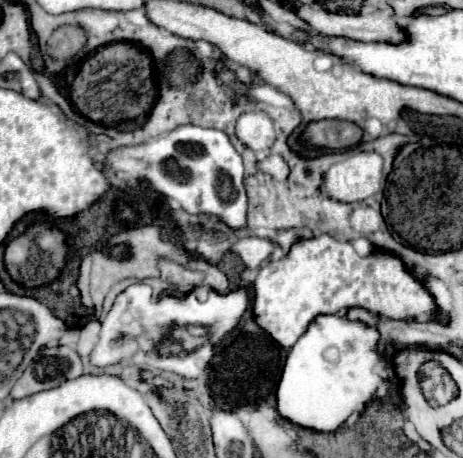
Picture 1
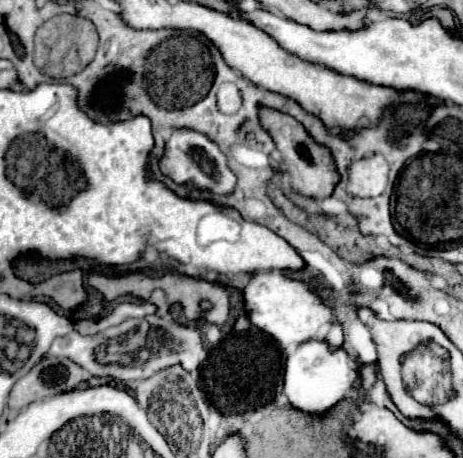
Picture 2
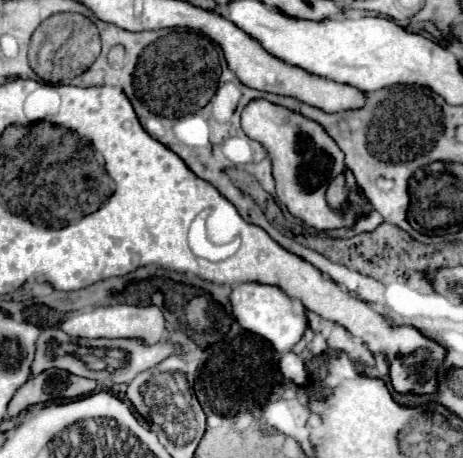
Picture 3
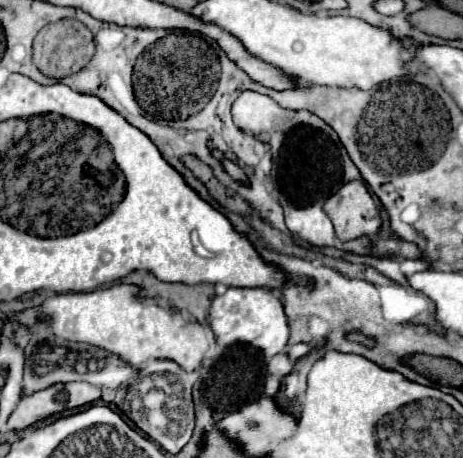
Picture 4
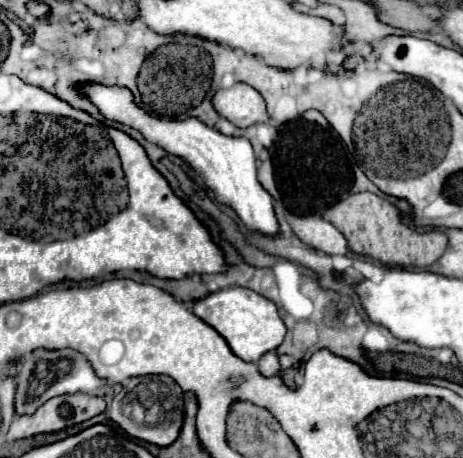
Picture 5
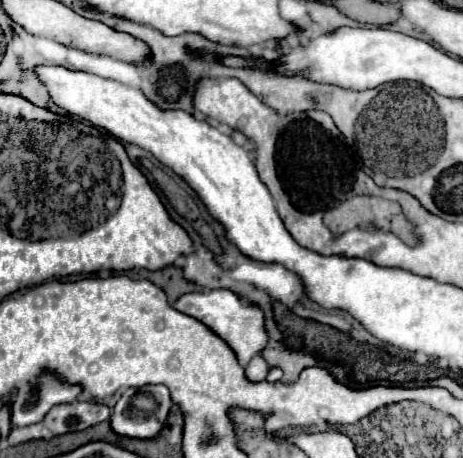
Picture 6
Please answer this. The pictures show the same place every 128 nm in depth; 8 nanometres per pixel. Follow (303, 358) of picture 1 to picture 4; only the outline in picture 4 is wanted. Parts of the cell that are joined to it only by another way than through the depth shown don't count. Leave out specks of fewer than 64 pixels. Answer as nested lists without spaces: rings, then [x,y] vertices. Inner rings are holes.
[[[276,354],[274,358],[270,358],[270,360],[268,360],[266,368],[268,368],[268,372],[270,372],[270,374],[288,376],[288,374],[292,372],[292,362],[288,360],[288,356],[286,356],[286,354]]]

